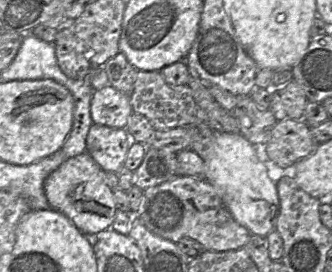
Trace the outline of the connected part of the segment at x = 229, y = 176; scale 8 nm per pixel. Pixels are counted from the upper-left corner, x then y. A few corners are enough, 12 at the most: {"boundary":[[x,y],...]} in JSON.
{"boundary":[[215,131],[206,180],[239,224],[267,238],[277,185],[241,133]]}

